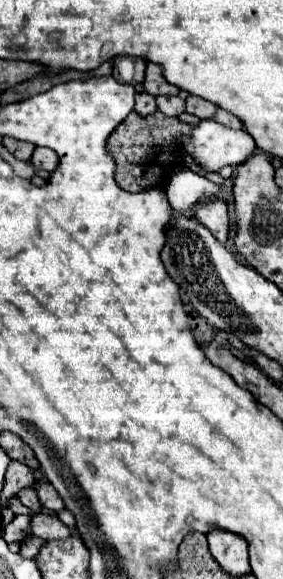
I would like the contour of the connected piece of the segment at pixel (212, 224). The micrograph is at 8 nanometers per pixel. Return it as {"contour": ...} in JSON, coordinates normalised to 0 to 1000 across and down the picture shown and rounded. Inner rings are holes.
{"contour":[[[792,344],[756,347],[707,347],[678,358],[678,371],[728,389],[777,420],[806,416],[813,402],[813,378],[806,378],[806,351]]]}

